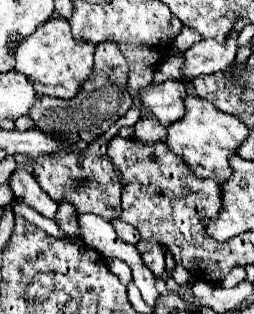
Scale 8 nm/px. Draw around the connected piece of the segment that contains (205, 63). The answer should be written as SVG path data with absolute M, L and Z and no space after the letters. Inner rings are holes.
M231 34L225 44L213 40L201 40L193 44L187 52L183 52L181 76L183 80L193 80L201 74L213 74L225 70L237 52L237 34Z

